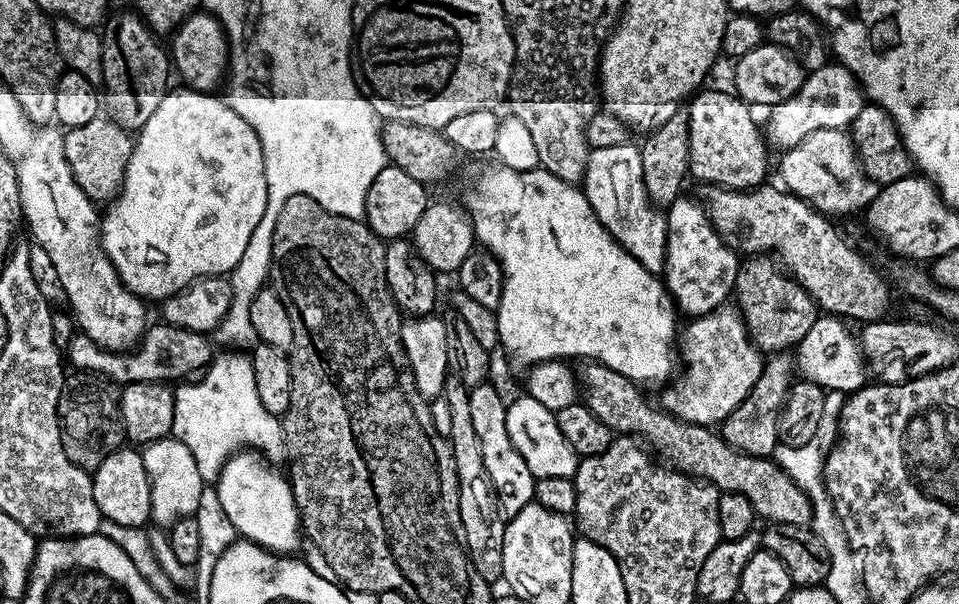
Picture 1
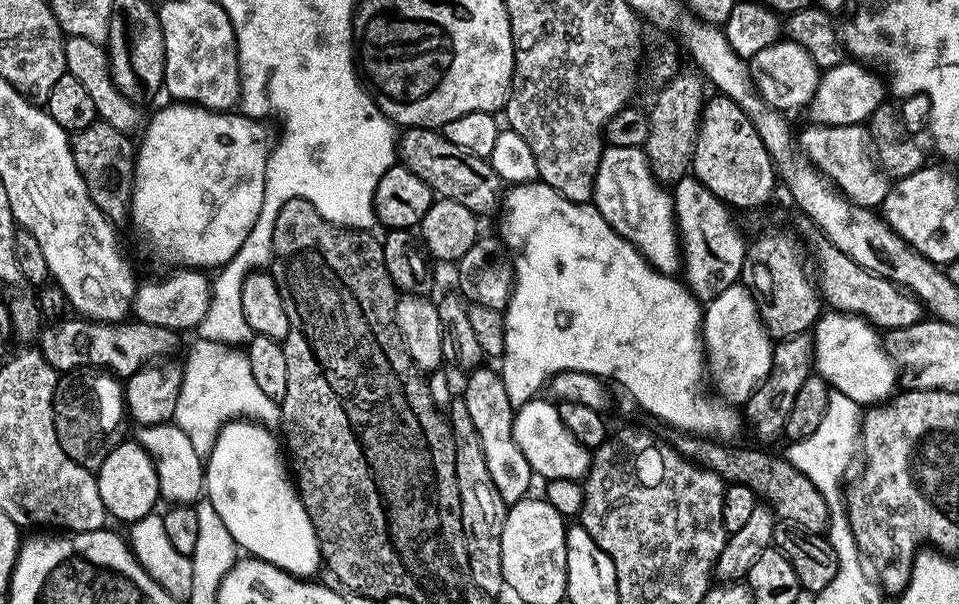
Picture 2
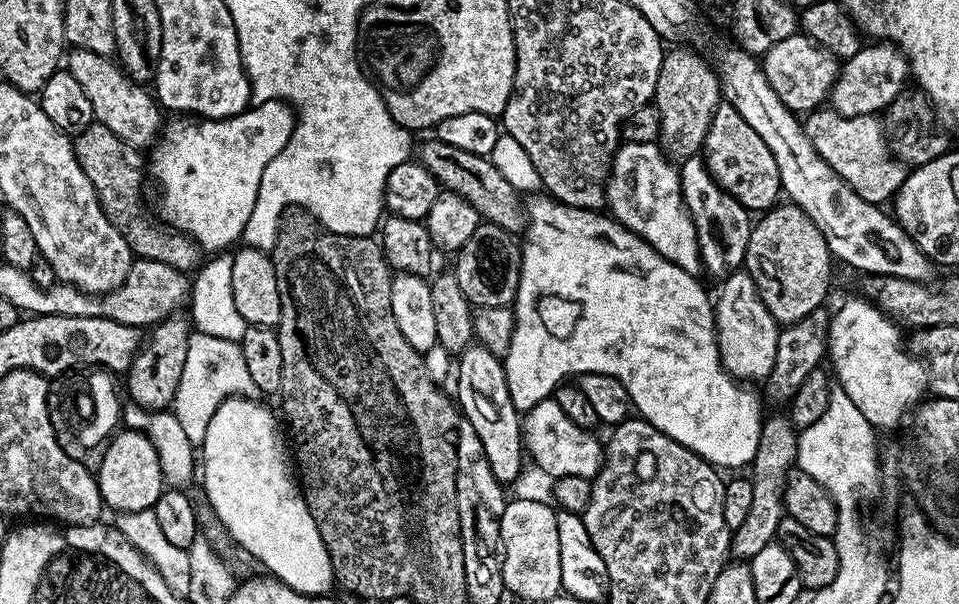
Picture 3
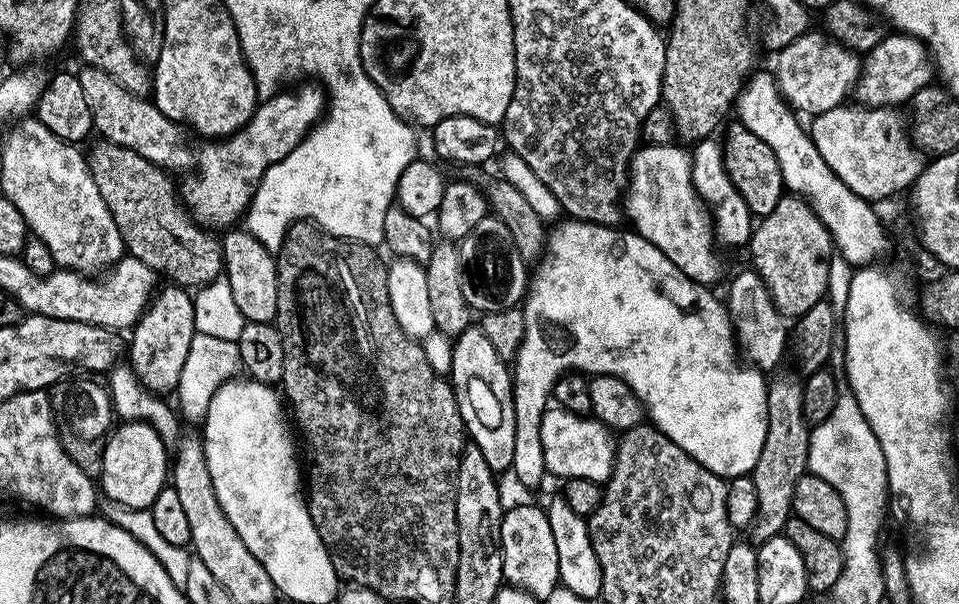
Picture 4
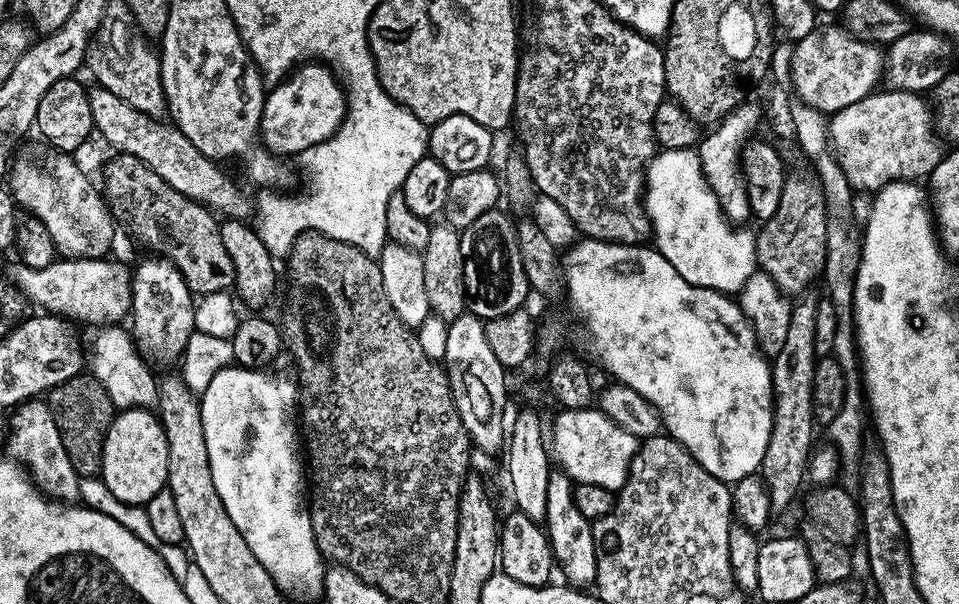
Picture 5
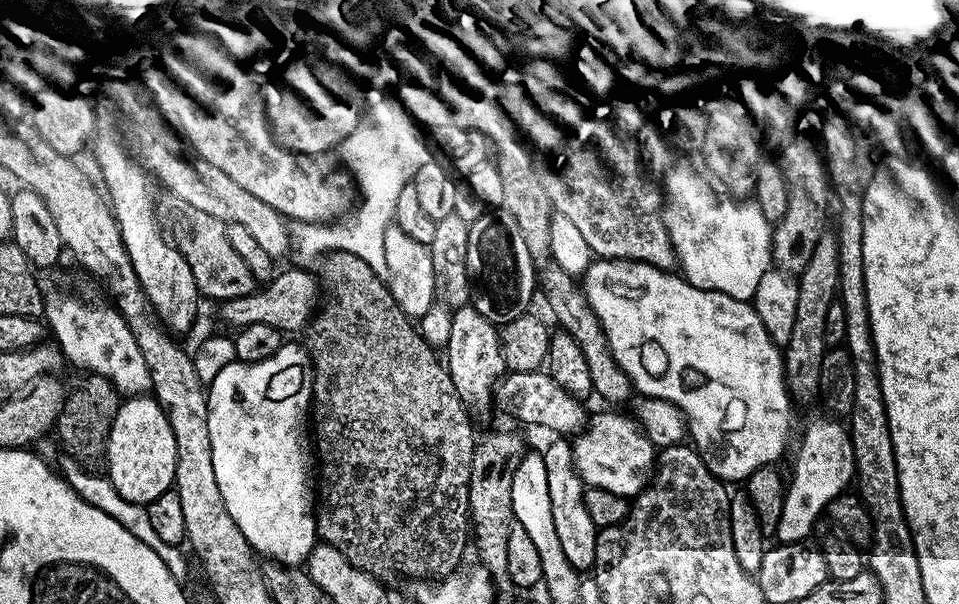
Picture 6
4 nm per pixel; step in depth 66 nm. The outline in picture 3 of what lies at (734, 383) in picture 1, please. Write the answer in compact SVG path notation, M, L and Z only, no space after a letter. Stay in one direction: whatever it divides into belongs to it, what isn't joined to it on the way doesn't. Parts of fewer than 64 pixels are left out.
M747 270L733 272L723 281L724 289L720 292L720 300L715 301L716 309L716 341L720 346L720 360L728 373L737 381L767 381L770 370L774 370L774 356L778 354L778 338L781 325L766 308L766 302L760 297L754 278L750 278Z

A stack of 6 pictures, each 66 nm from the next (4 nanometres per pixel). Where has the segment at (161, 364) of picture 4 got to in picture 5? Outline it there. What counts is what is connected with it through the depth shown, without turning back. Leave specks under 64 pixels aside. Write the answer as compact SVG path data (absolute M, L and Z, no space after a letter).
M155 254L147 257L134 268L132 277L132 311L130 335L136 342L136 347L149 361L165 360L172 364L181 359L196 329L197 297L186 286L186 278L174 266L174 262L165 260Z

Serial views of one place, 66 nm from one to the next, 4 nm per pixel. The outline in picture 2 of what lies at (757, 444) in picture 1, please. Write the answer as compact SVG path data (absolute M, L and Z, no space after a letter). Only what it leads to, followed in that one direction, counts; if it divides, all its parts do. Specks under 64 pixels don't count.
M808 332L794 334L785 340L776 340L772 349L772 365L770 374L752 391L752 396L742 406L746 424L760 440L772 440L783 433L786 418L790 418L790 410L798 399L798 389L802 382L814 372L814 340Z

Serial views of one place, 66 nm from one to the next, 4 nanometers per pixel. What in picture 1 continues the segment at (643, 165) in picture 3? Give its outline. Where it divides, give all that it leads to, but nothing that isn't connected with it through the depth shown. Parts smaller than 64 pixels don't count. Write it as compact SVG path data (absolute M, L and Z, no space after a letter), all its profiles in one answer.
M635 143L593 148L588 153L588 165L582 181L584 197L590 202L598 222L646 270L653 274L664 271L668 221L665 213L655 208L642 182L642 158Z

